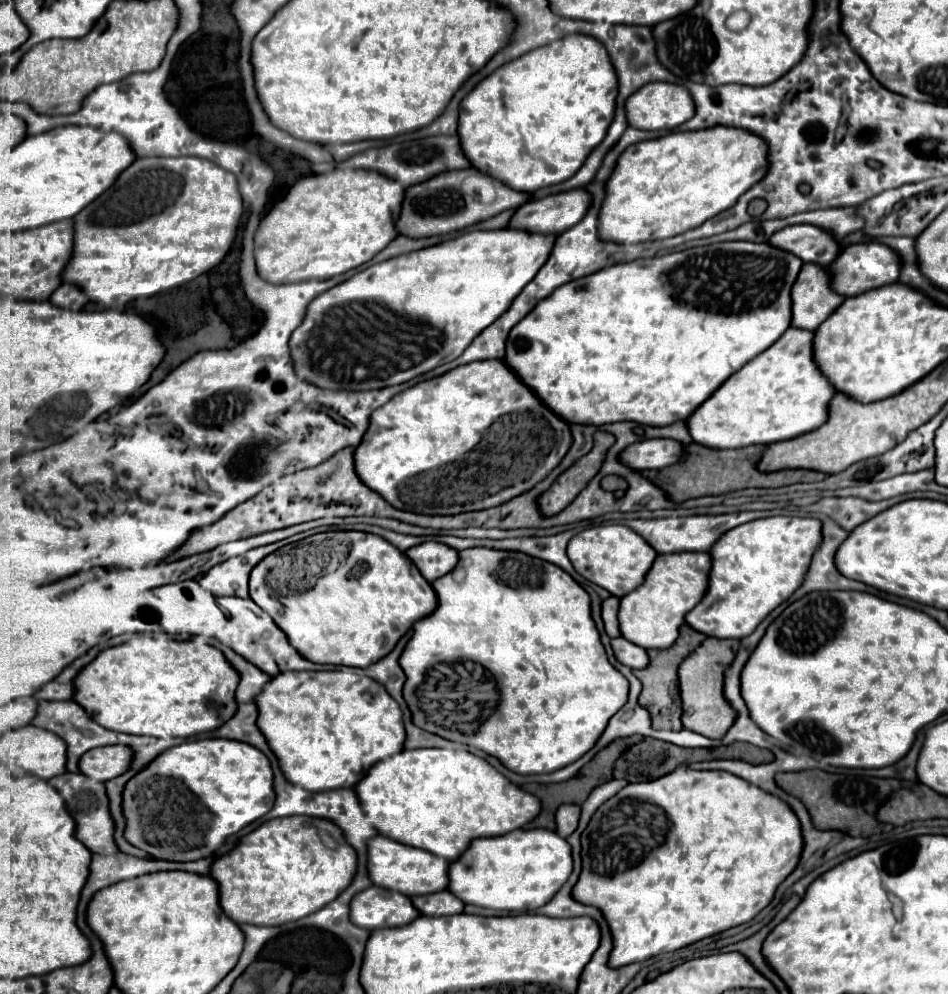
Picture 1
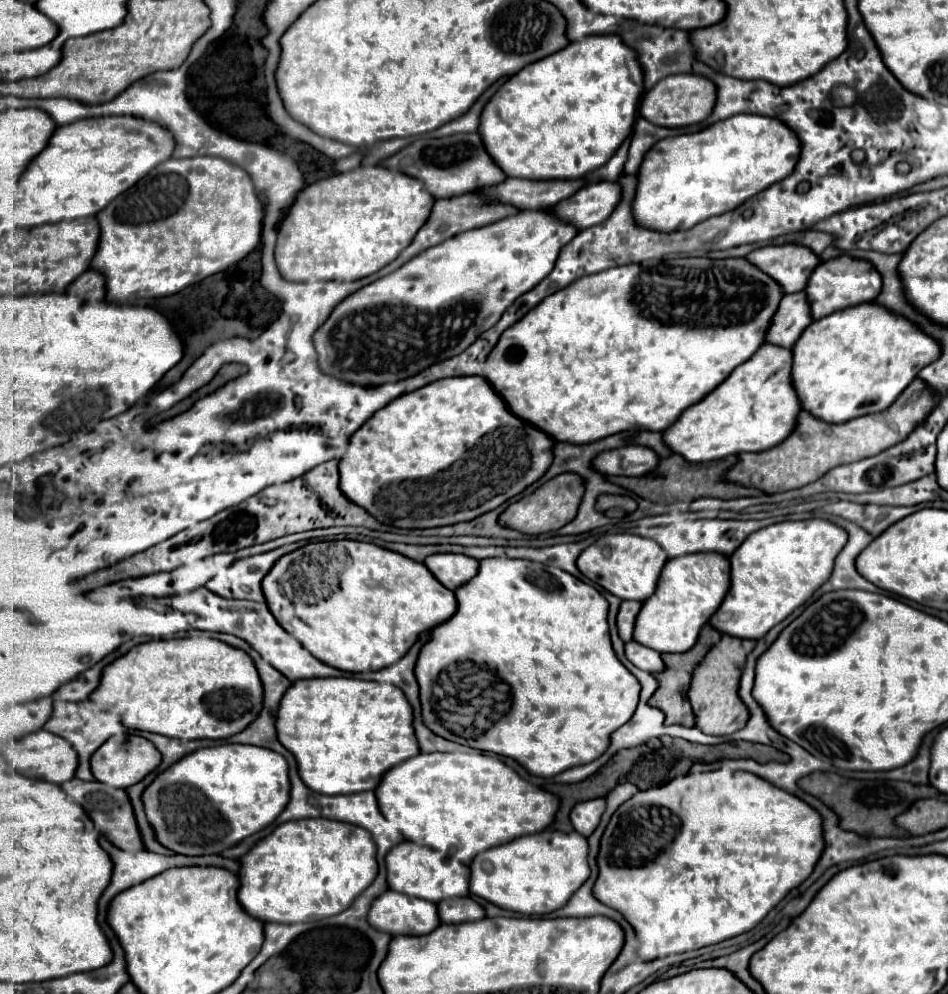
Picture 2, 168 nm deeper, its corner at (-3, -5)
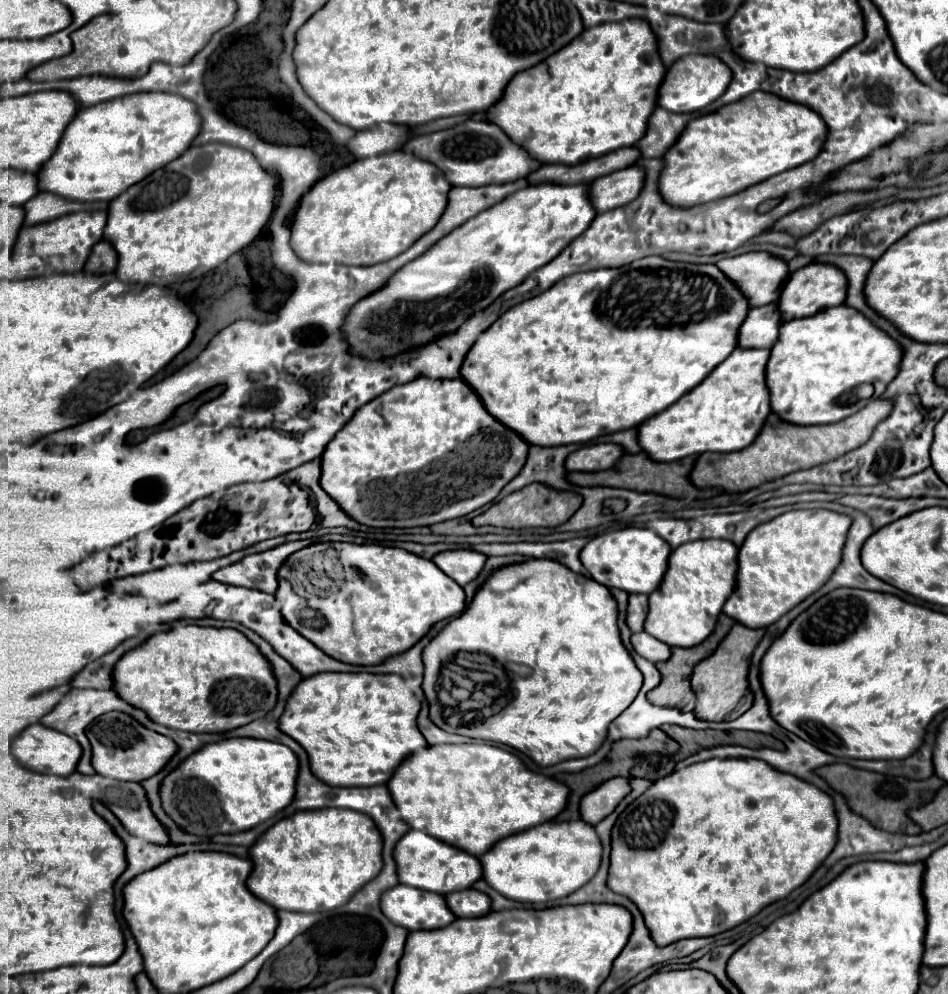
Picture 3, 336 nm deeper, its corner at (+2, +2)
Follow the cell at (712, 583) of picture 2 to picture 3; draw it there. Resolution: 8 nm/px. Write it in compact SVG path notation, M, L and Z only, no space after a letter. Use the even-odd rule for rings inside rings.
M694 540L682 544L680 548L674 548L670 554L668 572L660 588L650 594L650 612L644 630L648 630L648 634L656 636L662 642L668 642L670 646L682 646L682 648L698 646L712 634L724 602L734 592L736 572L738 572L738 548L728 540Z

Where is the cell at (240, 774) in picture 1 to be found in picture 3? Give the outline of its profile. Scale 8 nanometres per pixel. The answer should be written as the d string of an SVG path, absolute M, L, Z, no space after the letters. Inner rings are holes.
M228 738L206 744L200 752L194 752L190 758L186 758L172 774L164 778L160 786L160 798L170 818L186 832L212 838L216 834L228 834L228 830L230 834L250 830L284 810L294 800L296 778L298 756L288 746L256 738Z

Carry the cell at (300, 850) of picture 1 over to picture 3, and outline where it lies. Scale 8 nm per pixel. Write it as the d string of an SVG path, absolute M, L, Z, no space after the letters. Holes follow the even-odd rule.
M324 808L294 812L268 828L250 848L254 870L248 878L248 888L260 900L272 904L276 910L292 912L326 912L344 906L368 880L376 878L384 866L382 862L382 834L374 820L366 814L346 808Z

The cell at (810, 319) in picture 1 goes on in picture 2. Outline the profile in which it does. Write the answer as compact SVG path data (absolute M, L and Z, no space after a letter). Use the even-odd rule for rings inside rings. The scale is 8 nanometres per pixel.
M797 291L793 295L785 295L773 317L773 323L767 331L767 343L775 343L781 347L793 347L805 327L813 321L811 307L805 291Z

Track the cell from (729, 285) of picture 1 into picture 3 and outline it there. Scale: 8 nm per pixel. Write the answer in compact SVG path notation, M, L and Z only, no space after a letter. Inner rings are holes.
M648 256L636 260L626 268L602 268L592 272L580 272L566 276L558 284L554 284L548 292L542 292L522 304L512 306L492 328L482 332L476 344L470 348L464 358L464 366L460 368L460 378L480 396L484 408L514 432L520 432L528 444L536 446L566 446L566 444L584 444L598 436L638 428L644 420L660 414L694 386L698 386L720 362L724 362L732 350L738 346L738 328L748 314L748 300L742 292L714 266L714 264L686 264L686 262L670 262L660 256Z

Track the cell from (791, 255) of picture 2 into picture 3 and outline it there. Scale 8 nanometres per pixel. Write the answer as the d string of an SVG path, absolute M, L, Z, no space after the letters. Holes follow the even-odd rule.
M748 252L742 256L724 258L716 266L724 272L724 276L730 276L730 280L740 288L740 292L744 292L744 296L748 296L748 300L752 300L752 308L758 308L758 306L764 306L764 304L776 300L780 296L782 284L788 280L786 262L780 258L774 258L766 252Z

